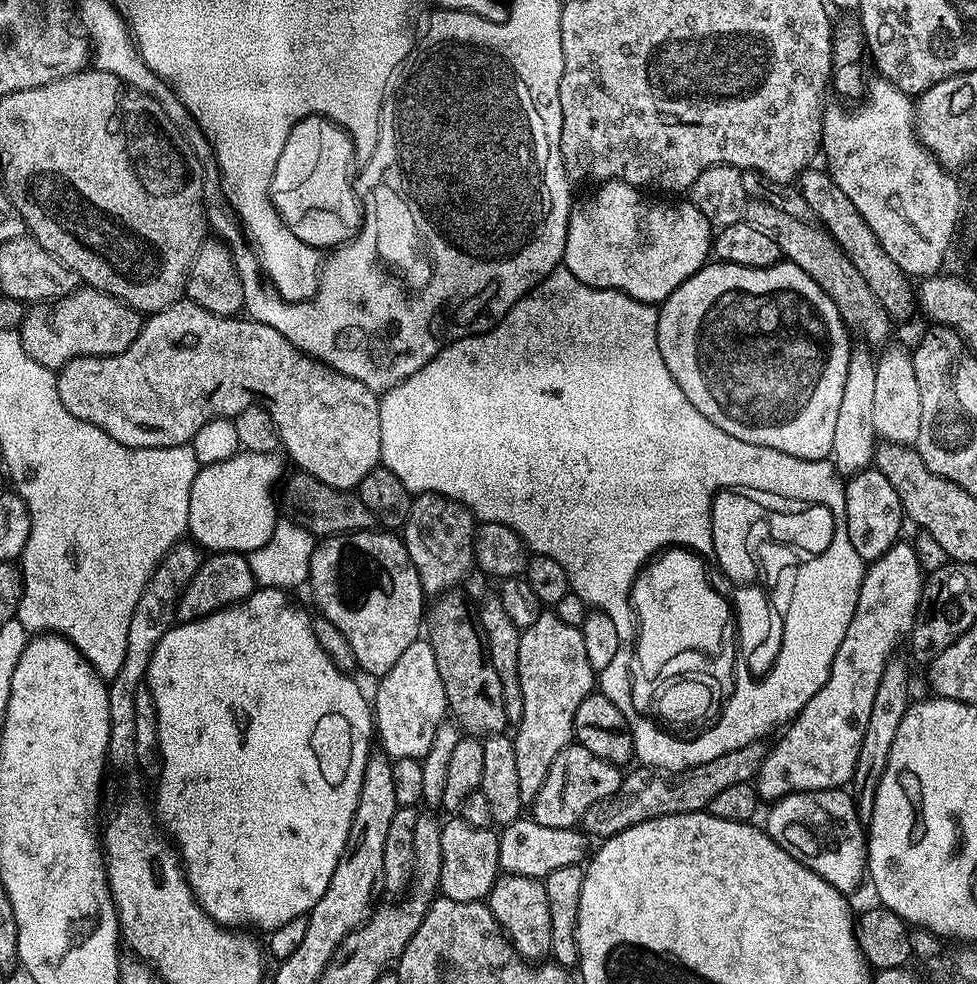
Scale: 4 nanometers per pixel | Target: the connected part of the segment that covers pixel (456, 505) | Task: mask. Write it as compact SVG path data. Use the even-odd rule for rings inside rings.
M436 492L419 493L412 501L412 512L402 529L402 539L418 570L425 597L439 597L463 585L473 571L476 555L474 537L478 521L466 505Z

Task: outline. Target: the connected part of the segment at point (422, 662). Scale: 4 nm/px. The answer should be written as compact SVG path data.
M421 638L410 642L405 652L398 657L398 662L390 666L387 674L379 677L374 696L374 728L378 733L378 744L393 761L402 758L414 758L423 761L424 755L430 750L430 742L434 742L434 733L438 726L445 723L444 712L449 711L446 690L442 686L442 674L438 674L438 658L427 639Z

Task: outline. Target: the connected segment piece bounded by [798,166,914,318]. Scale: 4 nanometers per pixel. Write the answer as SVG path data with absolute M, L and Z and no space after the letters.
M816 166L805 168L798 177L798 187L802 198L806 200L809 213L813 217L817 216L815 219L822 225L823 231L836 239L836 245L846 254L846 258L850 258L850 262L854 262L854 270L866 278L866 286L874 290L889 315L898 318L910 315L912 310L914 312L914 292L908 286L910 282L906 274L898 262L894 262L894 258L882 250L882 242L874 238L874 230L870 230L870 226L866 226L866 218L858 214L858 206L854 206L854 202L850 202L850 198L838 190L827 171L820 169L819 172Z

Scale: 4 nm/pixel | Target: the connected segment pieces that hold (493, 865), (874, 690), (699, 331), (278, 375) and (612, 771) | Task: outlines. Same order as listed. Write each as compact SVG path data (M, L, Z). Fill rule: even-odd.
M448 818L441 823L442 874L439 891L443 899L454 902L487 901L501 875L498 846L500 837L491 827L479 828L463 818Z
M897 542L877 560L867 565L864 581L858 594L858 606L854 606L854 618L846 626L846 638L834 654L828 681L806 702L804 709L783 729L784 737L771 745L768 756L762 762L755 778L756 793L761 801L775 802L791 792L826 792L840 790L851 781L854 766L858 762L858 750L862 746L862 734L866 734L866 722L870 722L870 706L874 706L874 694L878 694L878 682L882 682L882 670L893 659L896 647L909 639L918 610L920 589L925 577L918 562L918 554L911 543Z
M709 262L698 269L690 279L682 282L662 301L658 311L658 350L662 354L662 362L666 362L666 370L674 374L674 382L682 386L682 394L690 398L694 410L698 414L706 414L718 430L726 430L734 438L742 438L742 442L754 442L754 446L770 446L770 450L782 450L782 454L794 454L794 458L807 460L826 460L832 455L834 446L834 425L838 419L838 409L842 403L842 389L846 386L846 370L853 349L848 348L850 332L845 327L834 302L798 266L781 262L769 268L747 268L737 264Z
M187 298L175 300L169 308L149 315L143 321L138 338L122 354L117 356L80 356L77 360L68 361L63 368L59 369L56 385L58 386L58 398L62 398L62 406L66 406L66 410L70 410L70 414L74 414L74 418L82 418L82 422L90 422L94 426L106 430L106 434L110 434L110 438L114 438L114 442L118 442L122 446L169 448L170 446L191 444L198 430L212 419L235 418L242 410L259 406L270 414L270 418L280 429L280 442L283 451L288 451L289 458L296 463L295 467L299 471L318 477L322 482L326 482L326 486L345 490L359 489L362 478L366 478L366 474L370 474L370 470L374 470L381 463L382 418L380 417L380 396L377 393L362 386L362 382L358 382L333 368L327 368L324 364L297 351L296 347L286 338L282 338L282 334L278 334L278 330L274 330L272 326L266 326L251 318L215 316Z
M570 742L548 767L548 773L542 782L542 790L530 805L531 819L537 820L542 826L577 827L583 821L586 810L590 810L602 798L616 793L621 779L622 772L617 765L598 758L598 754L590 754L590 750L586 750L578 743Z

